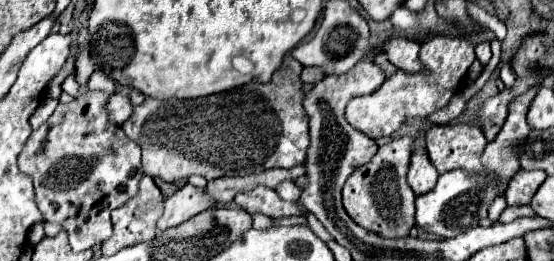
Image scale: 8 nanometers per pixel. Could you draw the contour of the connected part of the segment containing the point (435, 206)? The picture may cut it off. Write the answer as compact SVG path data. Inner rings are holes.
M530 88L526 94L520 94L510 102L508 118L502 130L498 132L498 136L486 144L486 150L482 154L482 168L476 174L468 170L450 170L438 178L438 184L434 190L416 198L416 224L424 232L436 234L440 238L454 238L460 232L472 226L478 226L478 222L488 216L488 208L498 196L498 190L496 190L498 182L500 180L510 182L512 176L520 170L518 142L528 138L528 134L532 132L532 128L528 128L528 122L526 122L526 112L536 92L538 88Z

